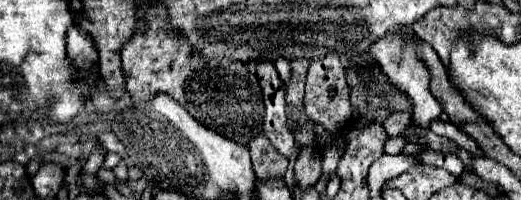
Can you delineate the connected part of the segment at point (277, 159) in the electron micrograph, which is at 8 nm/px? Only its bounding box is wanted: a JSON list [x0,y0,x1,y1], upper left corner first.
[248,136,288,178]

